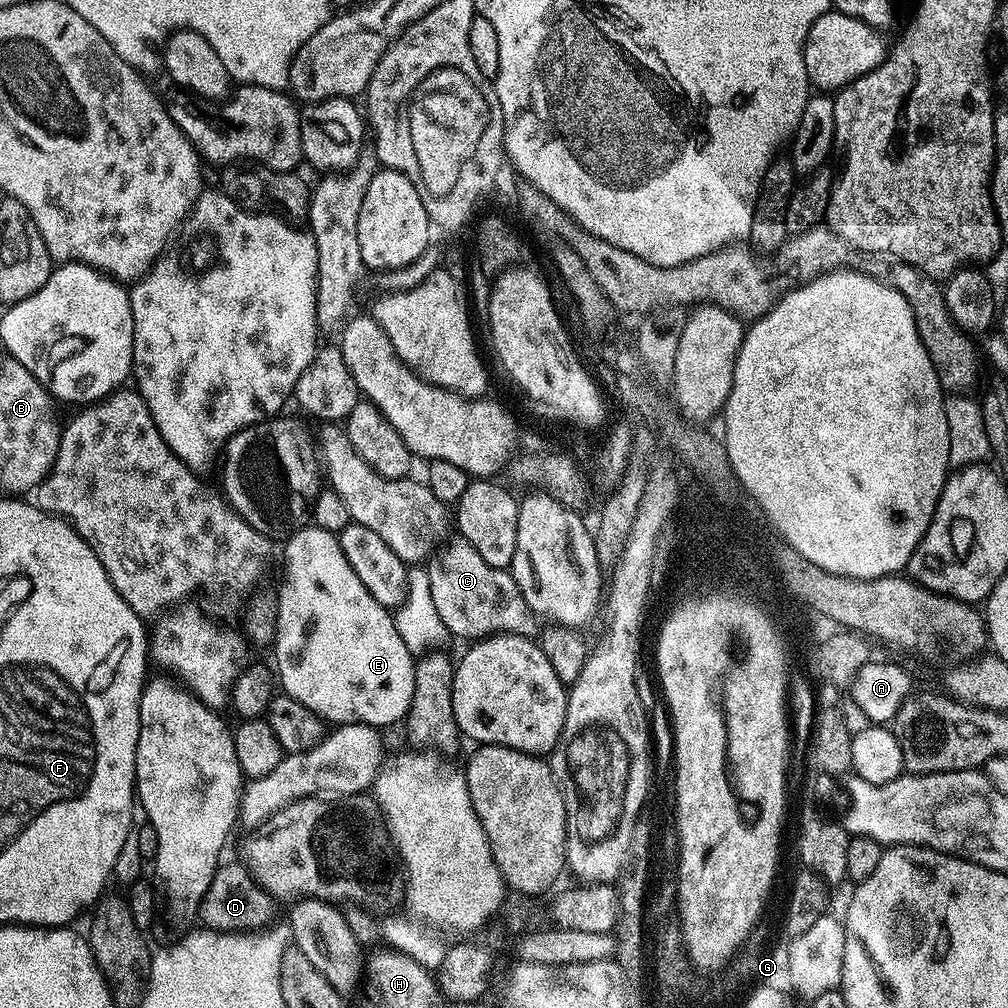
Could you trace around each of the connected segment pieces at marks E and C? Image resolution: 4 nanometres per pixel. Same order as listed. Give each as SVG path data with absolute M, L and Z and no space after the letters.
M315 526L307 527L297 527L296 531L287 537L285 544L288 545L284 548L284 581L281 582L280 588L278 587L276 601L278 630L274 645L274 653L276 652L274 672L278 677L279 687L280 684L284 687L281 688L283 695L302 702L302 706L306 706L306 710L310 710L317 718L332 726L368 724L377 730L384 730L387 724L396 724L399 720L401 723L407 717L410 698L414 698L414 666L416 665L414 654L406 646L406 642L402 642L402 634L398 634L393 613L382 607L378 598L374 598L374 594L370 594L370 590L366 590L366 586L362 586L362 578L358 578L358 574L354 574L354 566L350 566L350 562L342 550L339 535Z
M456 534L454 538L445 539L430 555L426 562L428 577L430 578L431 601L437 607L438 616L442 618L445 631L449 635L456 635L469 640L483 639L488 635L509 632L515 636L532 636L537 633L537 617L526 606L526 600L518 590L511 573L507 569L492 567L483 561L482 556L474 550L470 542L463 536Z

